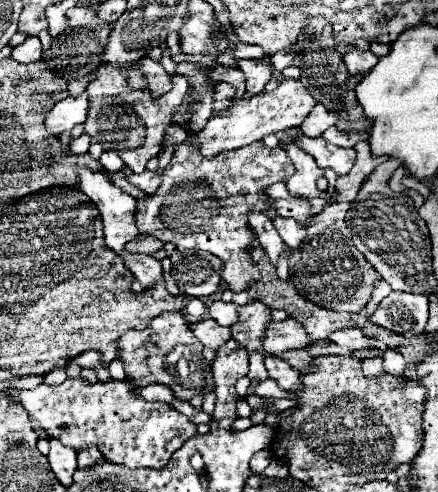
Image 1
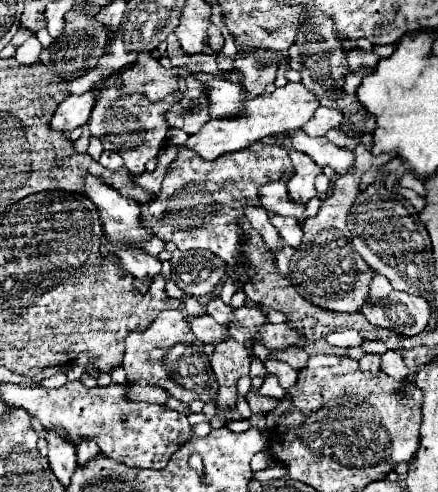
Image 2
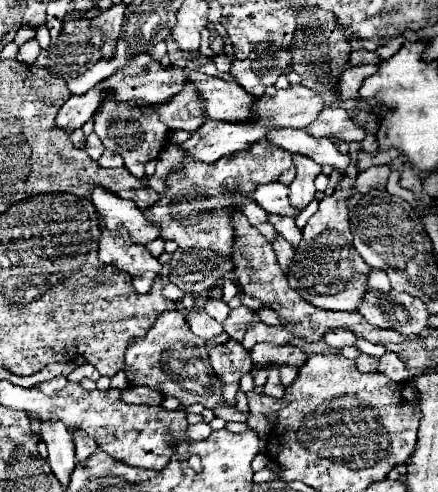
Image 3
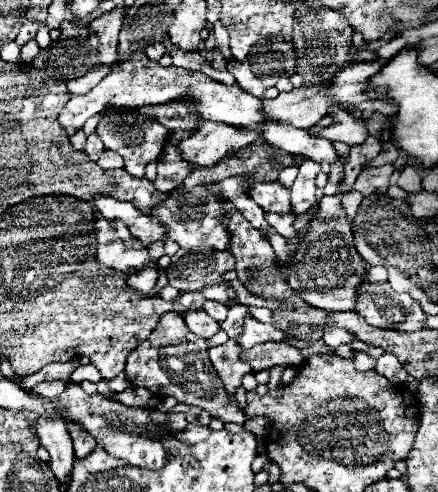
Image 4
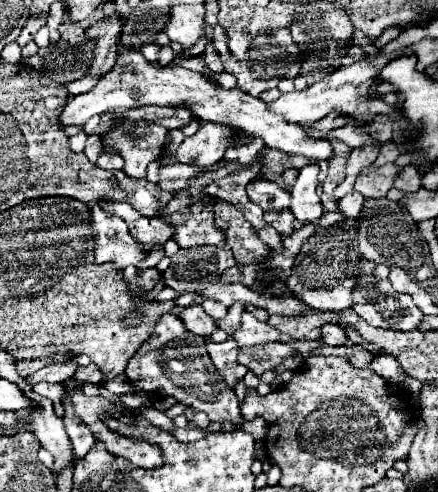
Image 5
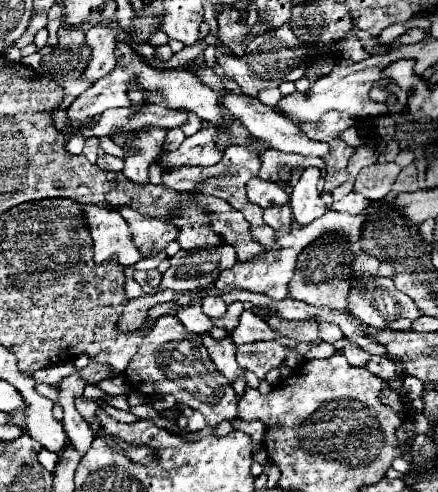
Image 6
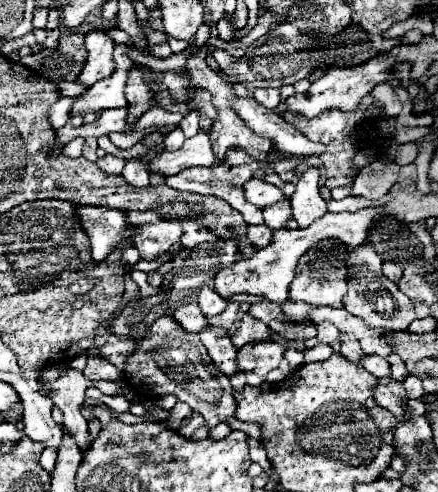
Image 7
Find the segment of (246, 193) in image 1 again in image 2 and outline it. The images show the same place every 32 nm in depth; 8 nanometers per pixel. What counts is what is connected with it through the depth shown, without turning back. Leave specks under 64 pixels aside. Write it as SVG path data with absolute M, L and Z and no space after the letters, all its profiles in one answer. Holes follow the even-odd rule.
M264 142L222 154L216 160L204 160L188 146L178 146L178 158L170 164L162 182L162 186L172 186L172 178L178 178L174 182L176 190L170 196L158 194L146 204L140 204L140 224L160 240L174 242L178 250L200 248L214 252L226 262L226 276L242 290L244 282L238 276L248 274L250 268L246 262L240 262L242 246L246 244L246 232L240 220L246 214L246 206L260 206L260 196L252 194L238 198L238 192L258 192L264 184L282 180L282 176L292 172L294 166L288 152L280 146L266 146Z

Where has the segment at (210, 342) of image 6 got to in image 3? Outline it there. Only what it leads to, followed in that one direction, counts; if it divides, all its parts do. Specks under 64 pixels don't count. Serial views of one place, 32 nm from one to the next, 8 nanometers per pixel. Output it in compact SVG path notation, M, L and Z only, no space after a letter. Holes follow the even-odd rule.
M228 340L210 350L210 362L212 362L212 368L218 376L218 380L222 382L224 404L234 406L238 382L252 368L250 352L242 344L236 344L236 340Z

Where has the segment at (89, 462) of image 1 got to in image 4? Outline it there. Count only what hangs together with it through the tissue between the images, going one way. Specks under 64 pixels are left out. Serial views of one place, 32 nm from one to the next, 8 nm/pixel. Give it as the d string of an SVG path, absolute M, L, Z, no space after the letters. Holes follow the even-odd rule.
M70 424L68 432L70 432L72 440L74 440L74 452L76 452L78 460L88 456L96 448L96 440L92 440L92 436L88 436L88 432L84 432L82 428L76 428L74 424Z

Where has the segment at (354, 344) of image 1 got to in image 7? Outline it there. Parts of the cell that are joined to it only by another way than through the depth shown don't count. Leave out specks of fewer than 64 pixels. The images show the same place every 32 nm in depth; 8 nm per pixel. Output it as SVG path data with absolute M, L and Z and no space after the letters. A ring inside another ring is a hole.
M320 322L318 324L318 340L326 342L326 344L332 344L332 342L340 340L340 330L330 322Z

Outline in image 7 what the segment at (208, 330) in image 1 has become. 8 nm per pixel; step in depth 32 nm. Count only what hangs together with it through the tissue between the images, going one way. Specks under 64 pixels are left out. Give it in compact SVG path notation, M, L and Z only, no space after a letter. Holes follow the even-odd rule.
M188 302L188 304L180 306L180 308L176 308L172 316L174 316L174 318L182 324L182 328L188 330L188 332L202 332L204 328L210 328L208 318L202 314L198 302Z

